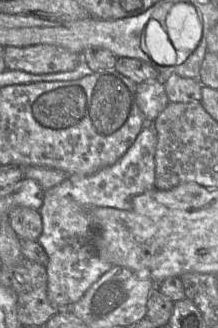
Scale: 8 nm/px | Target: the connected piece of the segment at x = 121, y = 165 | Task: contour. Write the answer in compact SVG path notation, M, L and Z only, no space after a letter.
M147 123L136 137L126 153L113 165L103 168L90 176L72 175L56 186L45 190L43 204L39 209L42 217L42 233L37 242L43 247L48 256L45 266L47 272L47 297L49 302L59 310L69 309L82 298L85 292L112 265L99 258L95 251L96 228L89 218L89 210L95 207L111 207L120 210L131 208L132 200L155 187L155 154L157 134L153 123Z

